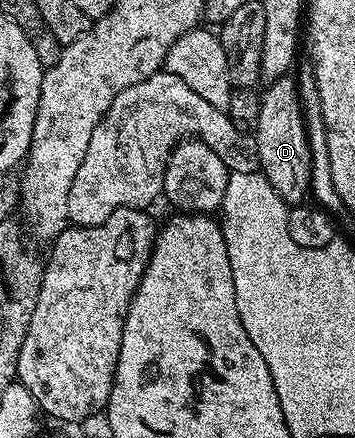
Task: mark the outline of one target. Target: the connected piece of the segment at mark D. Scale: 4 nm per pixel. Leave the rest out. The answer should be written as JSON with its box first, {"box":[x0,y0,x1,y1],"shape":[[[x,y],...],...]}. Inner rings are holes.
{"box":[252,77,311,205],"shape":[[[283,77],[273,80],[267,87],[270,88],[261,92],[260,117],[252,132],[258,150],[258,165],[262,176],[272,185],[272,189],[276,189],[276,193],[280,193],[280,197],[287,205],[302,205],[311,194],[310,146],[306,136],[306,122],[302,116],[302,102],[298,99],[298,84],[293,78]]]}

